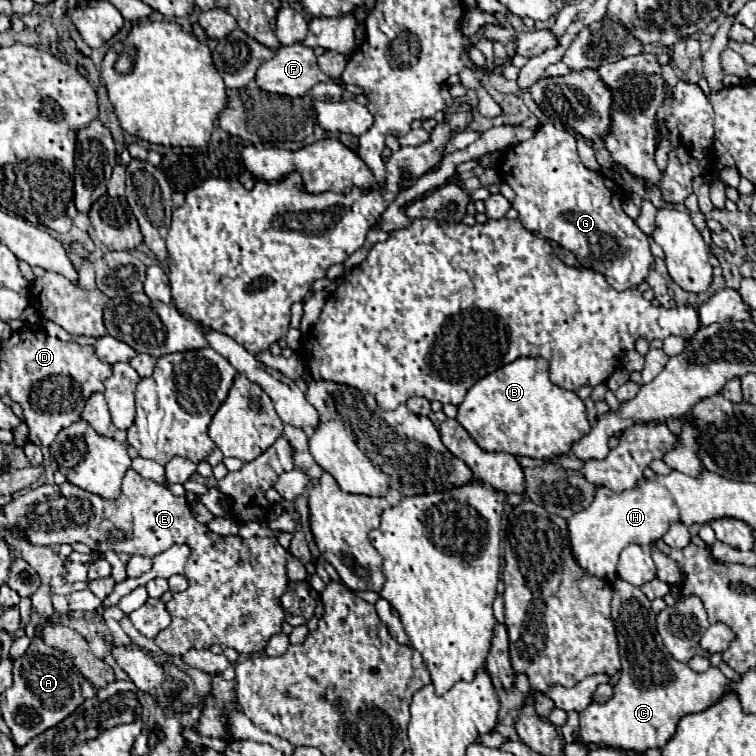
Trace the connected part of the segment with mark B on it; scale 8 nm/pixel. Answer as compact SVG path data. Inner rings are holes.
M543 357L515 359L513 363L503 365L497 371L479 379L467 391L463 403L459 405L457 421L469 431L469 435L479 443L481 449L505 451L515 457L527 455L533 459L549 459L553 455L567 455L571 451L571 445L591 431L583 401L575 395L575 391L561 389L549 381L549 365L547 361L543 361Z

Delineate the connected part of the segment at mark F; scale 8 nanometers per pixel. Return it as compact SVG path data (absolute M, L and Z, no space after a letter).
M301 43L281 47L271 61L265 61L255 77L263 91L287 97L303 97L313 85L329 81L317 67L317 57L311 47Z

